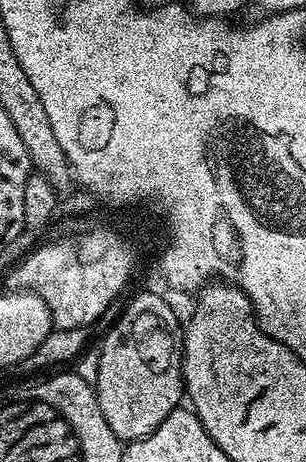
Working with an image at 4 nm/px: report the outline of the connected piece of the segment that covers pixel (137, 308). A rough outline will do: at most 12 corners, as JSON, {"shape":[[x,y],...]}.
{"shape":[[143,291],[93,386],[121,441],[184,402],[181,319]]}

